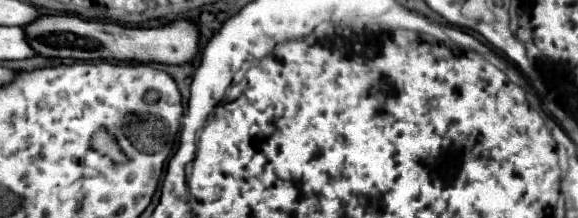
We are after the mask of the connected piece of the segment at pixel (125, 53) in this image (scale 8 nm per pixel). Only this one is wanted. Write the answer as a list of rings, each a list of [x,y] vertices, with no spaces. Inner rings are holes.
[[[39,16],[25,28],[27,44],[37,56],[49,58],[75,58],[75,60],[135,60],[135,62],[161,62],[185,64],[197,52],[199,32],[195,24],[177,20],[161,28],[129,28],[119,24],[103,24],[95,20],[81,20],[77,16]]]

